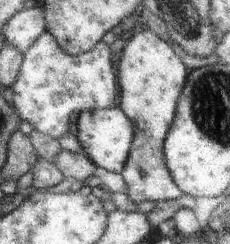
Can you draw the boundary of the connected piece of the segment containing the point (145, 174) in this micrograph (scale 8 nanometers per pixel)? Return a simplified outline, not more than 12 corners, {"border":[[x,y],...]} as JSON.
{"border":[[146,28],[118,58],[134,203],[180,198],[163,145],[192,68]]}

